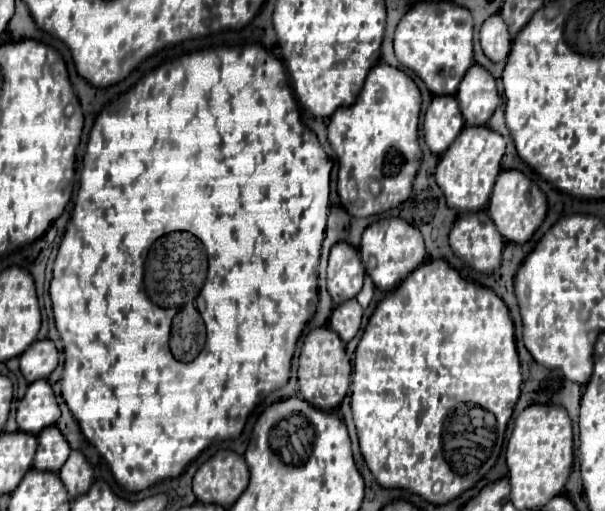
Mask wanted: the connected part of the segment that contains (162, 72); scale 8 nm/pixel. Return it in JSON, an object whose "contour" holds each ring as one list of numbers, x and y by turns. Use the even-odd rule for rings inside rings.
{"contour":[[262,44,250,46,204,48,187,53,179,61,168,60,152,70,148,78,140,80,124,96,112,100,96,116,90,140,84,154,84,168,80,172,80,188,74,204,72,218,66,226,64,238,54,260,54,278,50,284,54,320,64,342,64,374,62,374,62,396,78,420,84,436,98,452,106,458,118,484,132,492,140,492,160,480,178,476,188,462,192,462,214,438,236,438,248,414,260,402,262,394,270,394,282,388,290,378,290,362,296,348,296,340,304,330,304,324,316,310,318,304,318,260,320,246,324,240,326,216,328,216,328,194,330,194,330,170,332,160,326,156,316,134,302,122,300,106,294,98,288,74,278,58,274,58],[186,230,202,240,208,250,206,282,198,294,198,310,204,318,206,344,194,362,182,364,170,354,169,339,176,308,156,306,144,292,142,266,144,258,162,234]]}

